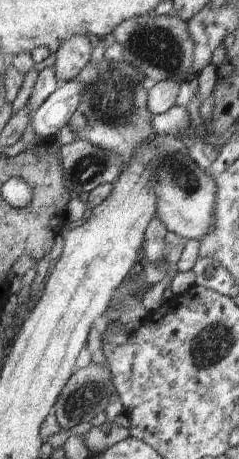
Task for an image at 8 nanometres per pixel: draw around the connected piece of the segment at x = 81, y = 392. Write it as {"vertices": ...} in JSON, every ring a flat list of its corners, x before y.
{"vertices":[[92,362,85,368,77,368,73,376,69,378,69,382,65,384,63,392,59,394,53,407,53,413,61,430,72,428,81,423,89,423,99,413,105,412,108,403,113,400,112,394,115,392,113,376,107,367]]}

